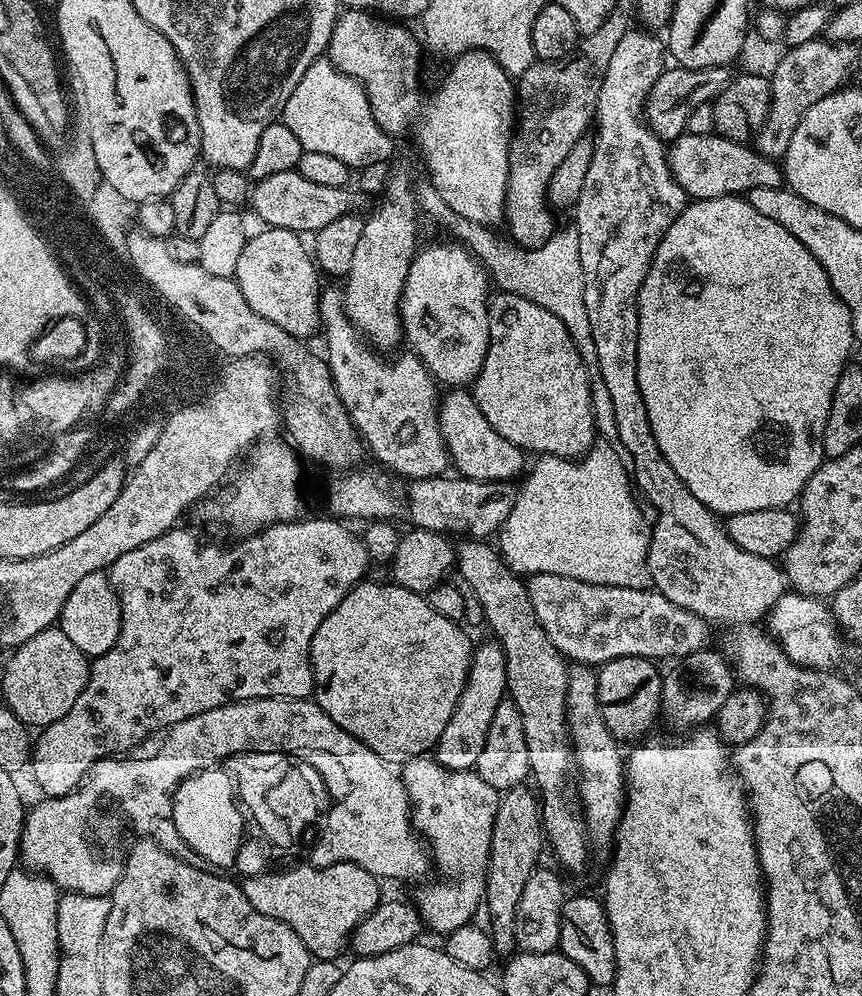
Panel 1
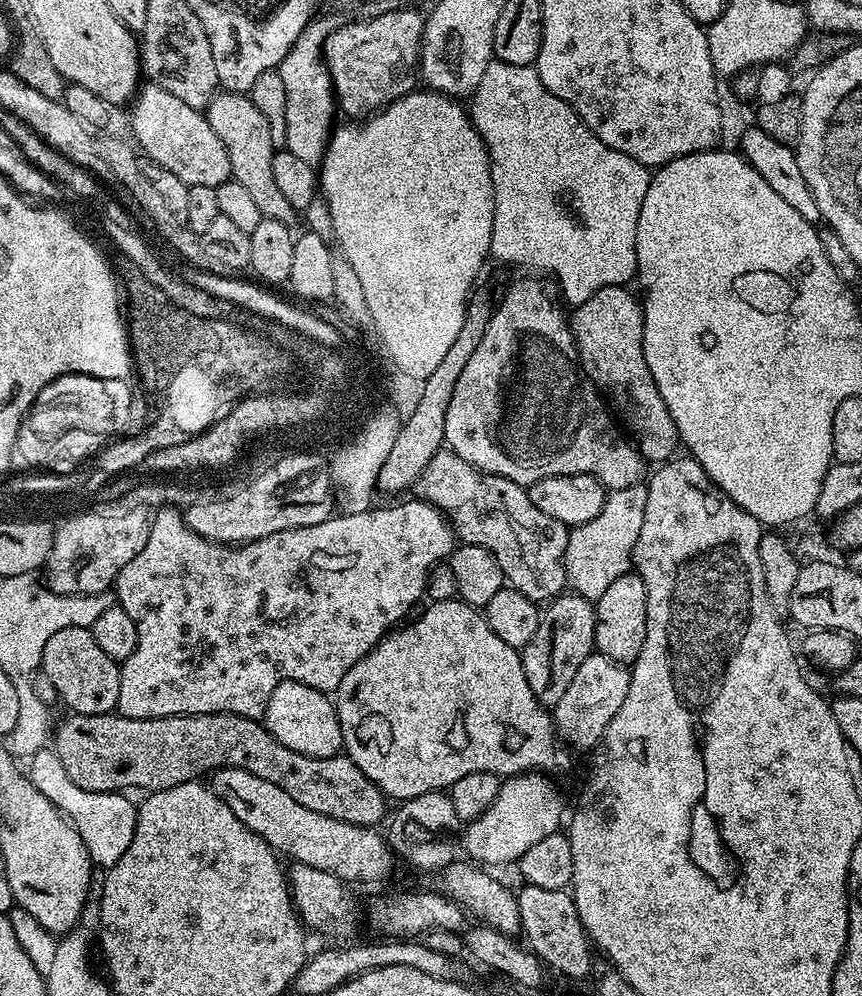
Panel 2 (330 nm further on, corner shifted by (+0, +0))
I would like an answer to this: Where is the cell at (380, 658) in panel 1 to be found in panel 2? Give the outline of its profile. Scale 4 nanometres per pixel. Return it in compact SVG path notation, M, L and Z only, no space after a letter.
M459 598L438 600L427 606L429 608L413 624L405 623L381 638L357 664L350 666L350 670L346 670L346 678L342 678L342 682L336 688L334 703L344 739L343 751L352 759L354 766L358 766L358 770L362 770L362 774L366 774L366 778L370 778L370 782L374 782L374 786L378 786L385 797L392 799L393 796L396 802L418 798L418 794L451 789L452 784L458 782L458 778L463 778L465 774L489 772L495 776L507 778L518 776L521 772L566 767L567 754L556 749L558 733L553 713L534 698L534 690L530 690L530 682L526 682L526 670L522 670L520 652L506 646L506 642L502 642L502 638L498 638L498 634L490 630L483 615L471 604L465 604Z

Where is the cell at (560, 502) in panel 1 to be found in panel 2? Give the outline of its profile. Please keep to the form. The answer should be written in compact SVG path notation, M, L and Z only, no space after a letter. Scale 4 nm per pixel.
M643 483L611 490L605 495L599 514L569 531L564 575L567 587L575 595L595 602L617 578L622 578L632 568L632 551L638 542L638 530L642 530L647 493Z

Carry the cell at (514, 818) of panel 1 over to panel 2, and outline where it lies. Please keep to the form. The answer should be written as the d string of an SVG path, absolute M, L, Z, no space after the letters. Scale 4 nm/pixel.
M561 594L541 611L538 630L534 638L526 642L520 652L522 670L526 670L526 682L534 690L534 698L545 708L555 709L558 698L566 694L578 666L593 655L596 646L596 606L584 596Z

